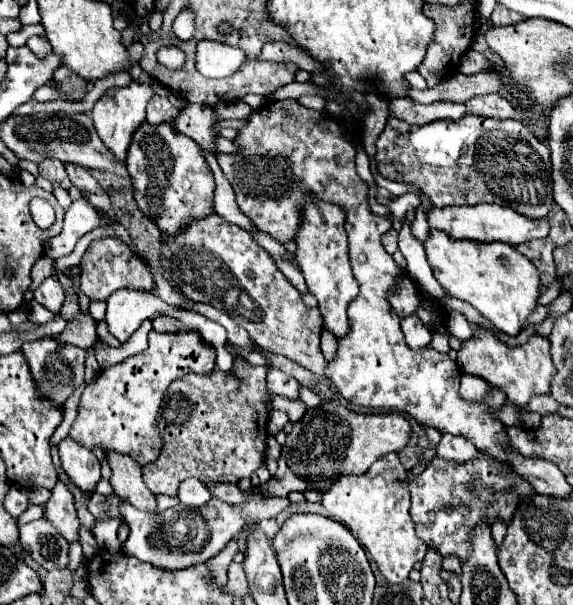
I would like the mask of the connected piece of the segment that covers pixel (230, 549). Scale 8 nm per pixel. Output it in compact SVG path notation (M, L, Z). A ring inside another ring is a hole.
M233 539L233 541L227 543L227 547L225 547L219 555L215 555L213 559L207 561L211 579L213 579L215 583L223 583L223 585L227 583L227 567L231 565L233 555L235 555L237 551L239 551L239 547L237 547L237 539Z

